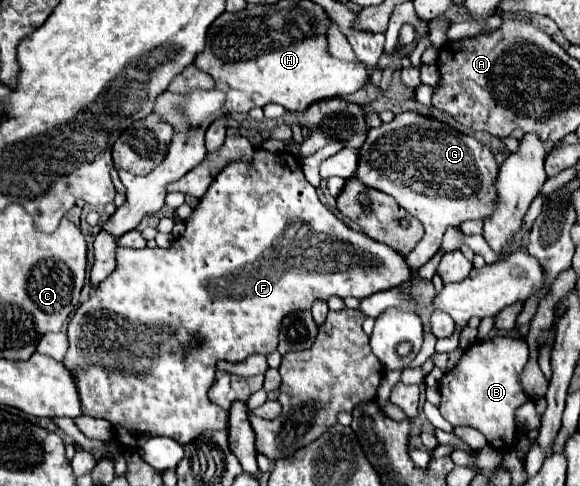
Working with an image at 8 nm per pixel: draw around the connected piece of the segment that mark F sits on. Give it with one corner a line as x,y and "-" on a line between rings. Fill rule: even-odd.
258,148
254,152
254,160
250,164
244,162
232,162
228,164
210,184
208,192
204,194
204,198
200,200
200,204
196,206
194,214
186,220
186,234
182,238
176,238
172,242
172,248
162,250
162,248
142,248
142,250
132,250
132,248
118,248
118,256
116,256
116,270
98,284
96,292
90,294
90,298
76,310
72,322
68,324
68,340
70,340
70,348
66,358
62,360
62,364
66,364
70,368
70,372
76,376
76,384
78,384
78,392
82,398
82,412
86,416
92,418
104,418
108,420
116,432
122,430
130,430
134,432
136,440
144,440
146,436
168,436
174,438
180,444
186,444
194,438
198,438
202,432
206,430
222,430
228,426
228,412
214,406
208,400
208,390
214,382
214,372
216,372
216,364
220,360
226,362
244,362
250,354
270,354
276,350
278,346
278,328
282,318
292,312
292,310
304,310
310,308
314,298
322,298
328,300
330,296
354,296
358,300
382,292
382,290
390,290
400,286
402,282
410,280
410,266
406,264
406,260
392,250
390,246
382,244
382,242
374,242
370,236
356,232
352,228
348,228
340,218
336,218
318,198
316,188
304,178
302,168
300,168
300,160
288,152
280,152
280,154
270,154
264,148
-
124,324
132,324
134,328
138,328
138,332
142,330
144,338
120,338
120,328
-
194,336
202,336
202,344
198,348
188,348
188,344
192,342

